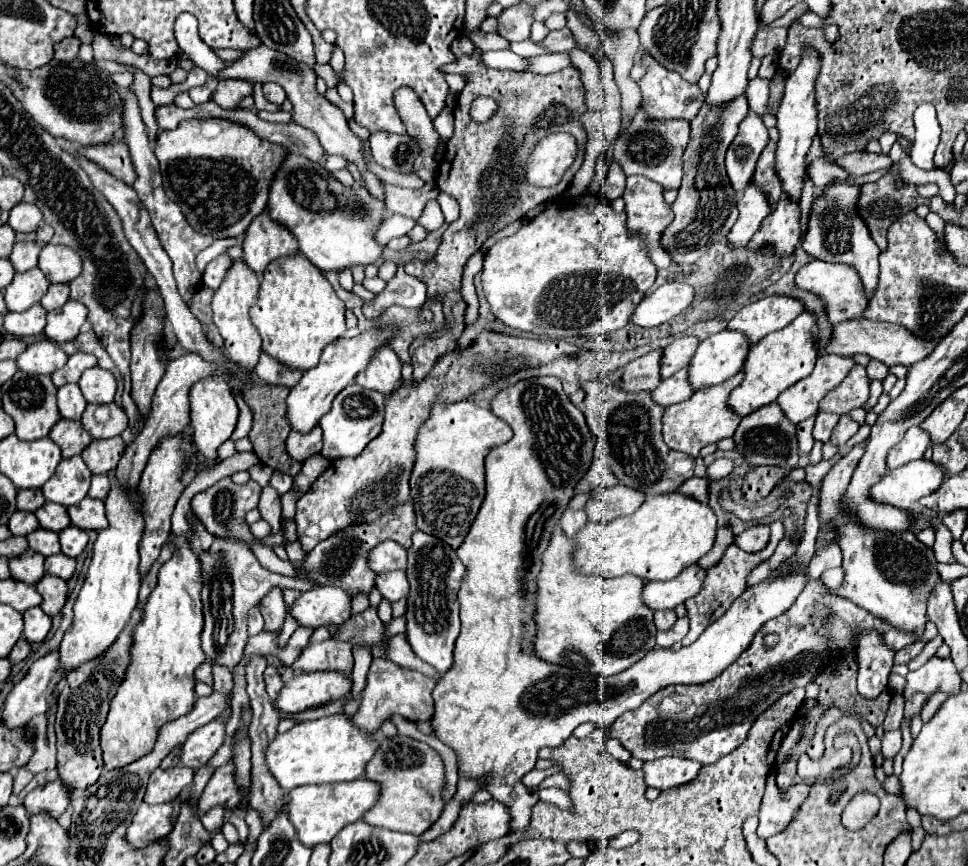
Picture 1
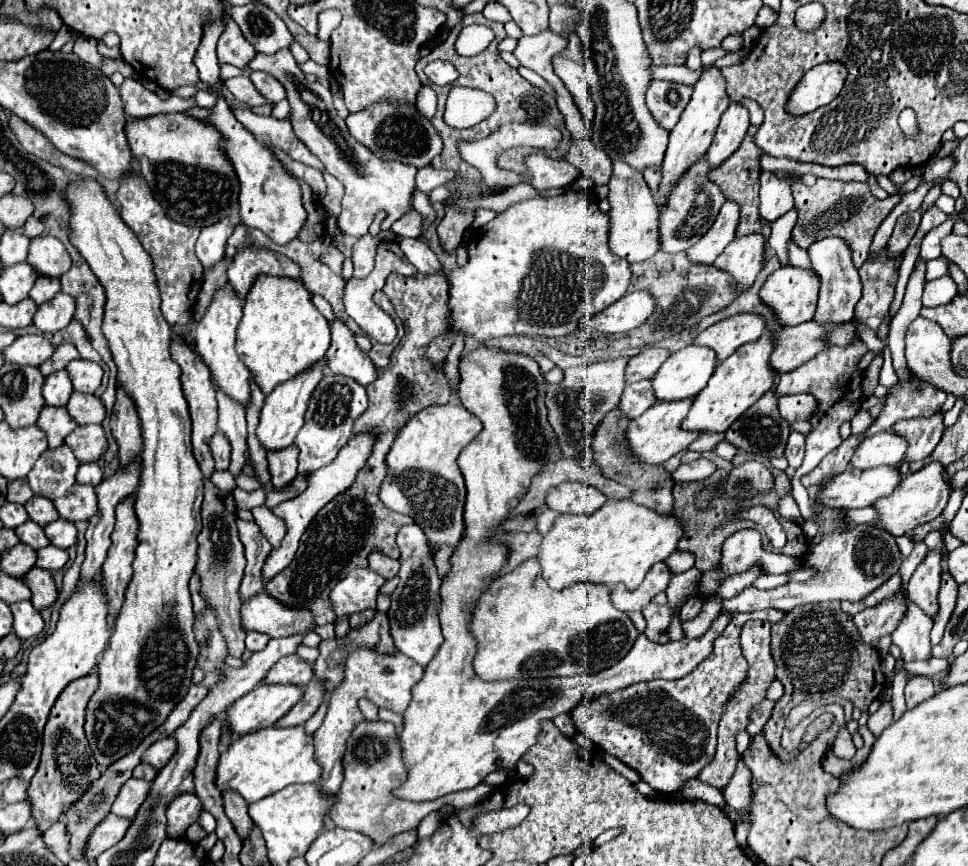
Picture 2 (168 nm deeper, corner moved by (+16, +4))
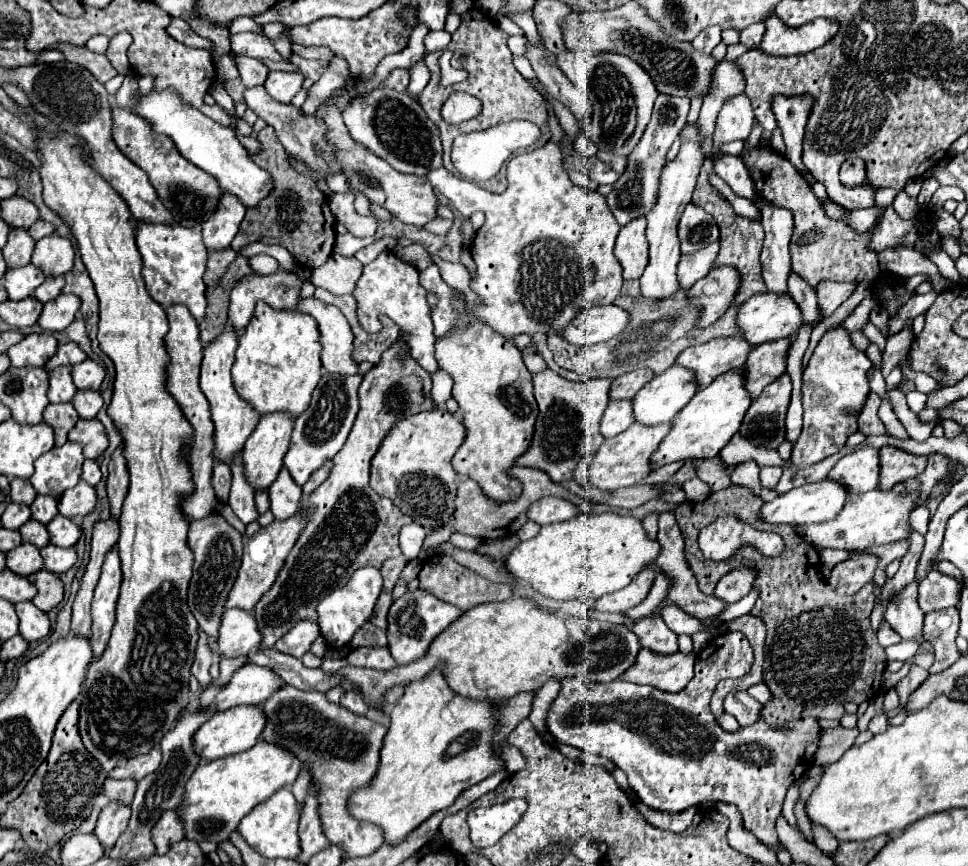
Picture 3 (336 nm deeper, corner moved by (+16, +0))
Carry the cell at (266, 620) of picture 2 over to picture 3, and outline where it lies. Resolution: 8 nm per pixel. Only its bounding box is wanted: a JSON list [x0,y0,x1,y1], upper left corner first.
[216,610,260,658]

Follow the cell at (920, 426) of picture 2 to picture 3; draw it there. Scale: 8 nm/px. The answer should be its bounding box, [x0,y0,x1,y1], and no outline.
[880,448,926,490]

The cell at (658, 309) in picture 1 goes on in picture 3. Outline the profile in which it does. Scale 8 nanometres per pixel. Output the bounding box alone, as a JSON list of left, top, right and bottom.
[560,304,630,346]

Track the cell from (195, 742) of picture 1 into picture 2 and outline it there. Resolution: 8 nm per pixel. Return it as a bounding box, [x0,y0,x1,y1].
[142,736,176,770]

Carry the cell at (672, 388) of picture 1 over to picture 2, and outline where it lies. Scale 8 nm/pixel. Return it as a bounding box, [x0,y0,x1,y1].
[620,380,656,418]

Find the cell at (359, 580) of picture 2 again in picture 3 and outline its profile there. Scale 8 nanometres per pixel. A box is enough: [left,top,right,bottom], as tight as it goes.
[318,568,382,650]

